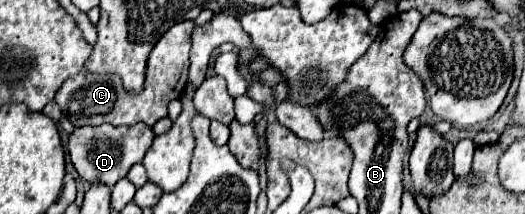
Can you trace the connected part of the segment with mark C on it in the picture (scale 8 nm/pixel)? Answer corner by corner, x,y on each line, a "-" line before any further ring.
183,21
163,33
161,41
155,43
147,69
145,69
145,83
139,93
125,91
121,77
117,75
93,75
93,73
77,73
69,77
61,89
55,93
55,101
61,107
63,115
75,125
135,125
145,123
153,127
155,121
167,117
167,103
177,95
177,83
183,83
183,73
189,67
189,49
191,49
191,29
193,21

